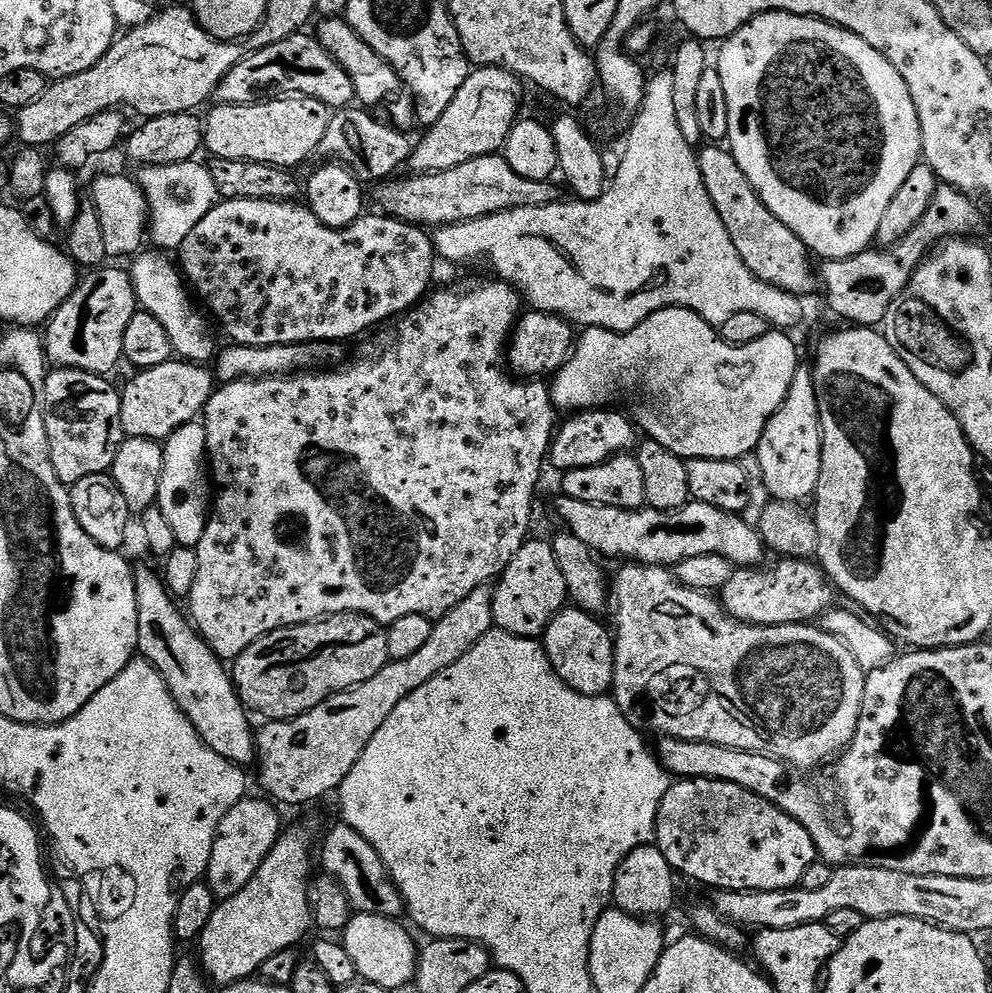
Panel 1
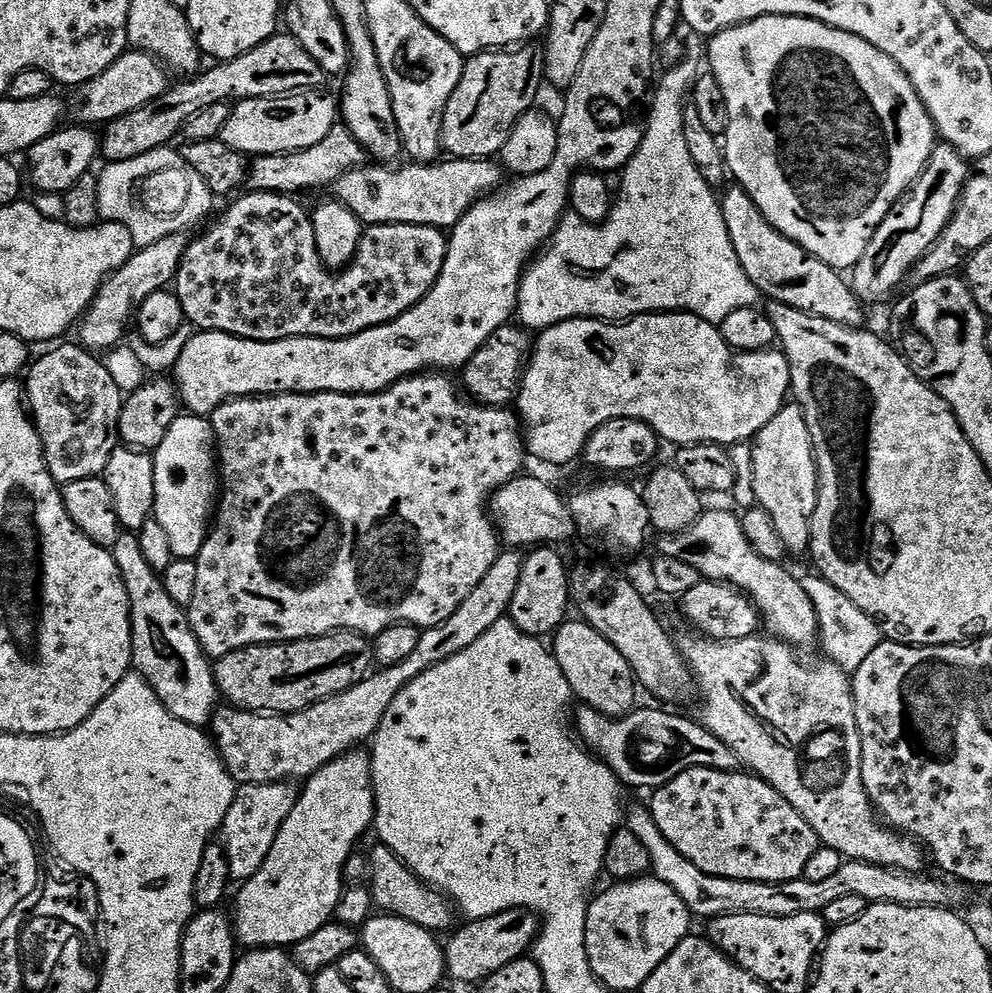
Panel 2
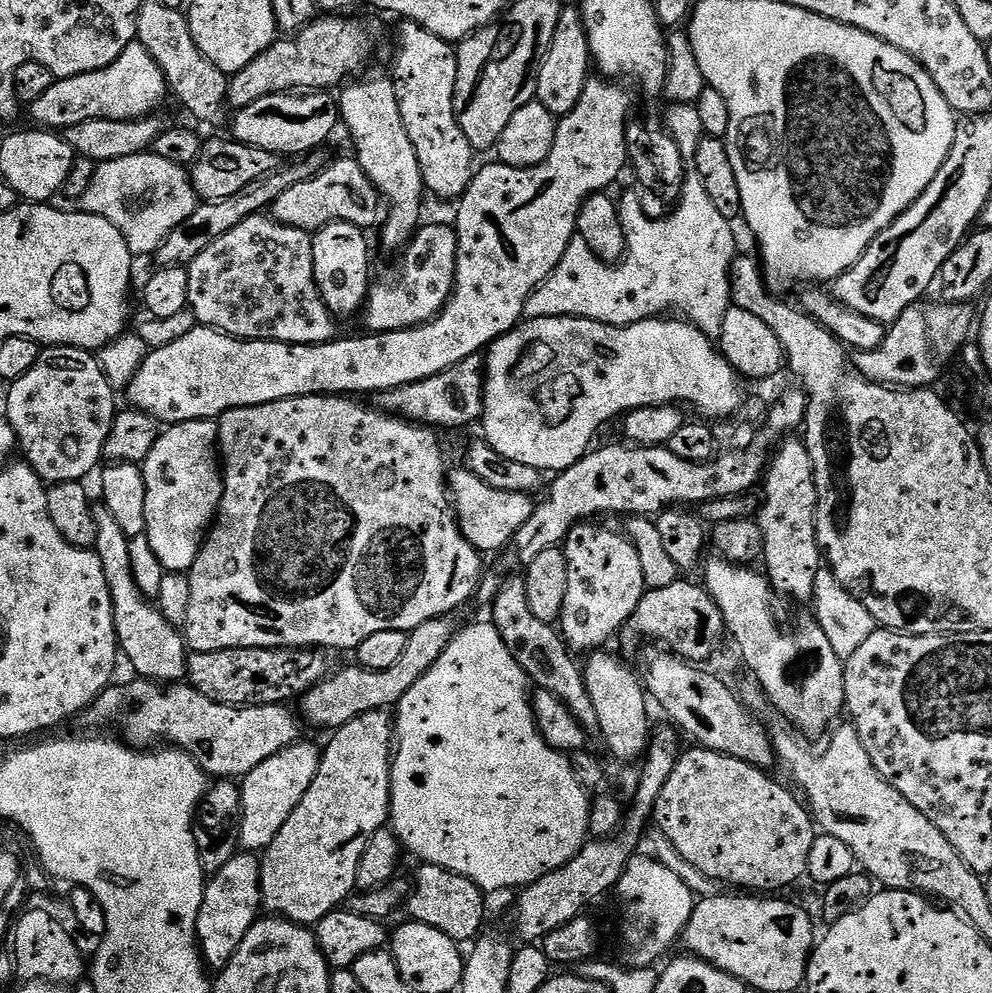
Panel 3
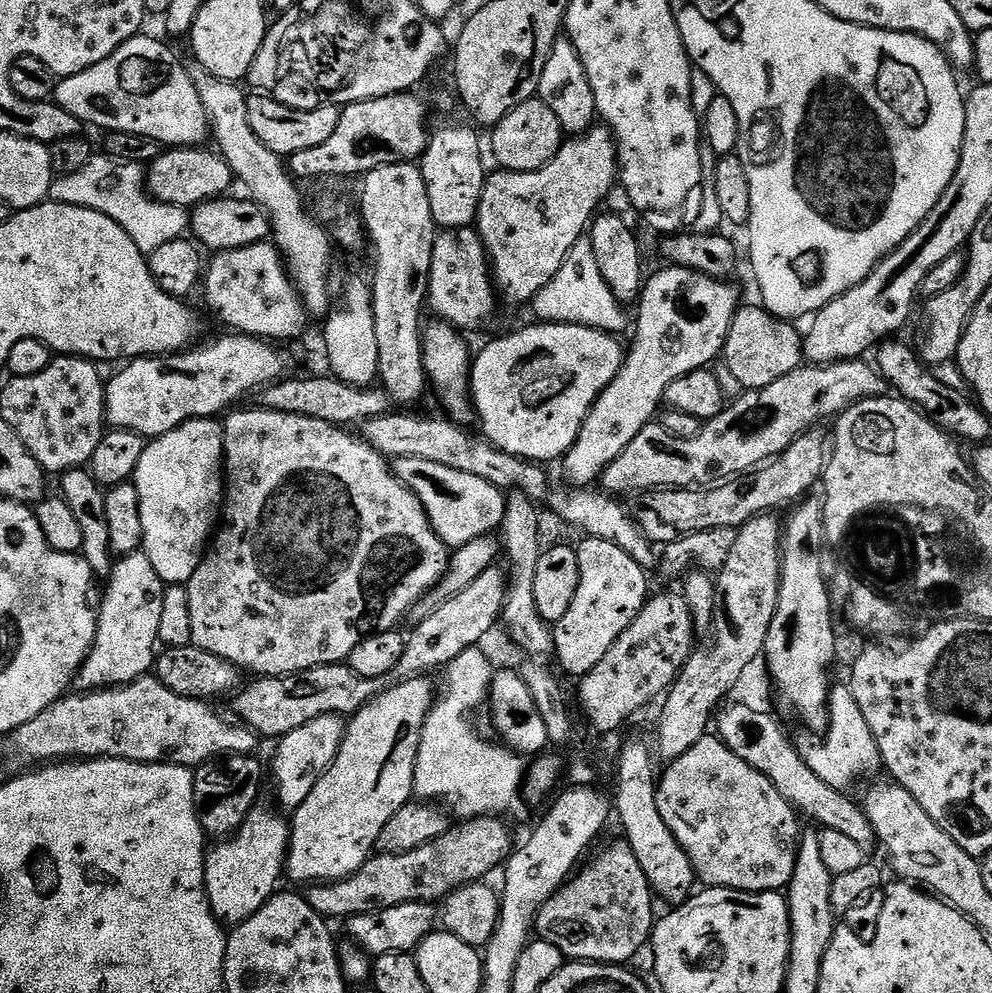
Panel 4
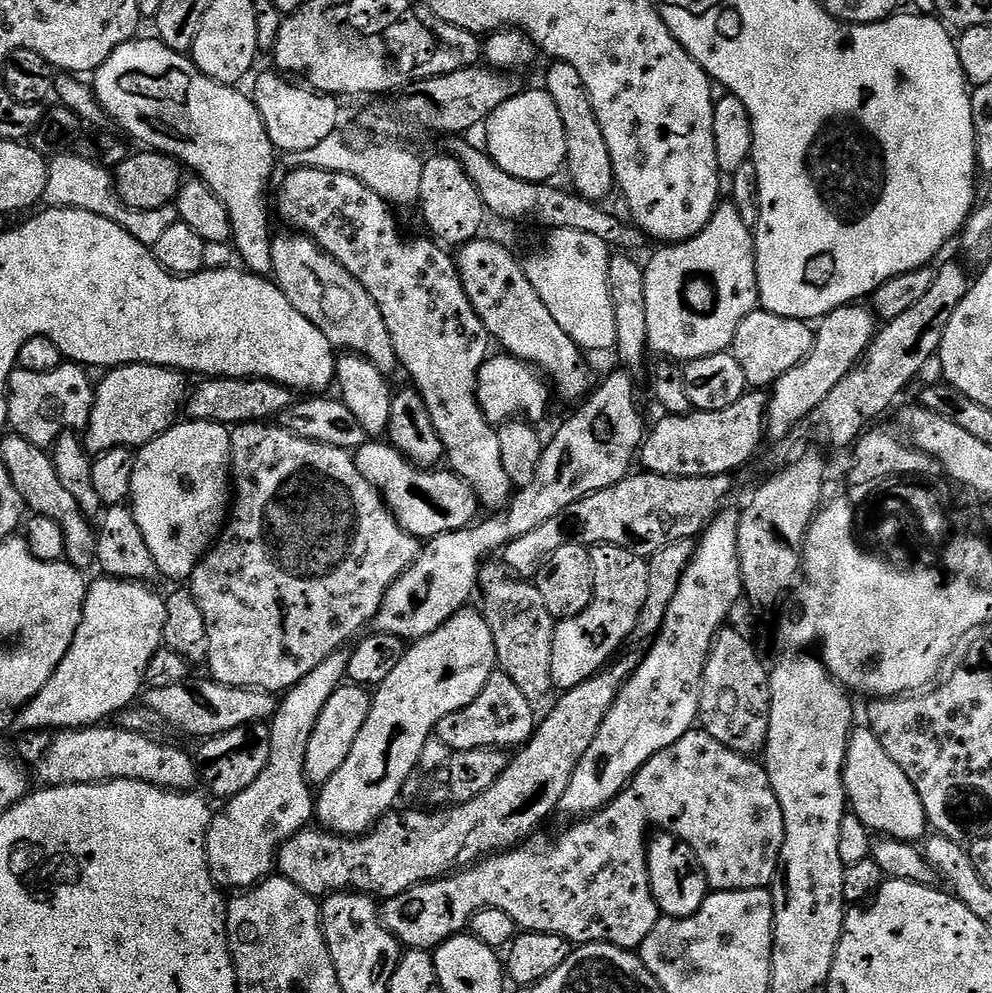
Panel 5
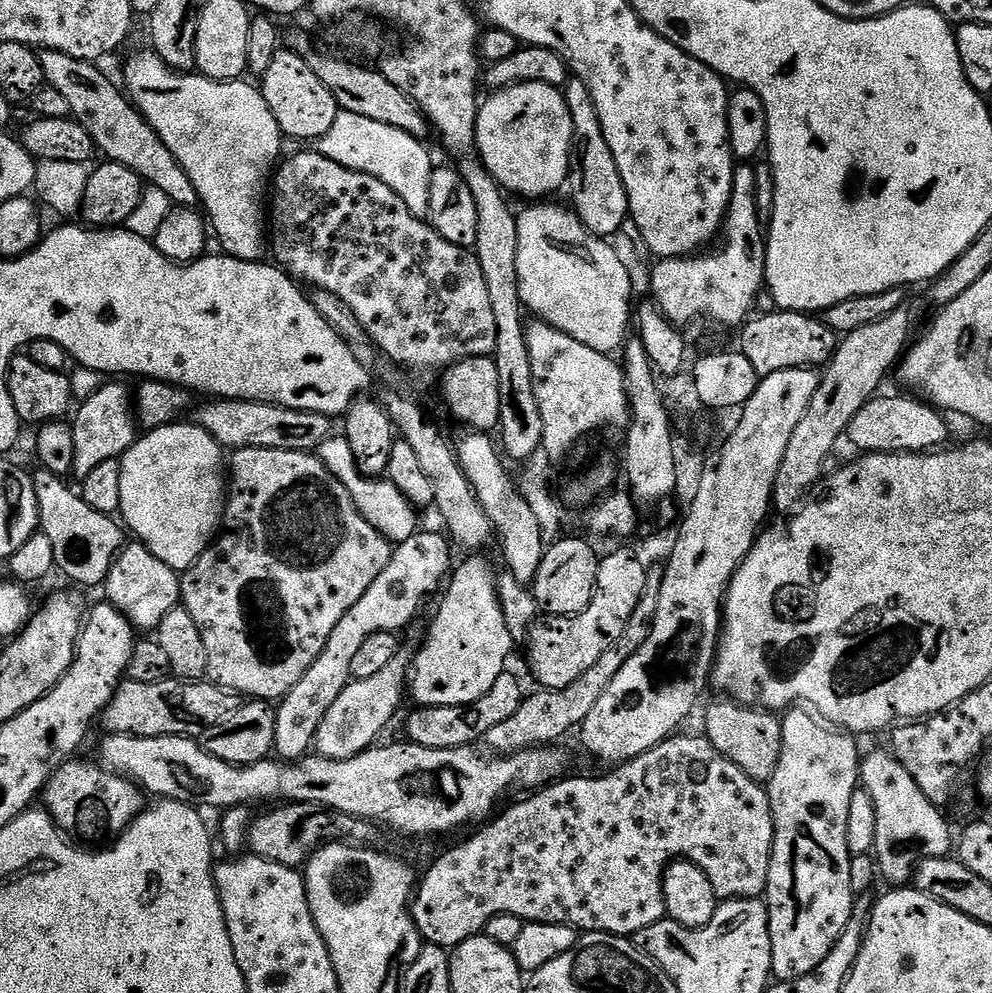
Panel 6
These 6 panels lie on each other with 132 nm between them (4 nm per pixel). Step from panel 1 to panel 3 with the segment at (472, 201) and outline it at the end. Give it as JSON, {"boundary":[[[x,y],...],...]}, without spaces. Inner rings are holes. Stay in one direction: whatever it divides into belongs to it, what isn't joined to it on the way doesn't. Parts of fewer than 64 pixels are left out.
{"boundary":[[[354,158],[336,160],[333,164],[331,161],[314,178],[298,182],[298,186],[286,190],[286,194],[281,194],[270,209],[272,219],[309,234],[321,232],[334,222],[346,222],[365,230],[375,229],[385,212],[386,201],[380,190],[370,178],[366,178],[362,166]]]}

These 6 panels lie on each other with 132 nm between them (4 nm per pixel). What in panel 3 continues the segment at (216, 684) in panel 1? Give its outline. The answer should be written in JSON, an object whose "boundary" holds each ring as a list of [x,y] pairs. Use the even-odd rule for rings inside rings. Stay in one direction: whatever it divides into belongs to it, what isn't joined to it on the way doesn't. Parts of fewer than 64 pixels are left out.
{"boundary":[[[103,502],[95,505],[95,526],[96,526],[96,557],[102,562],[102,568],[106,570],[106,580],[110,586],[110,596],[114,606],[114,622],[116,623],[116,639],[121,653],[128,655],[128,660],[132,663],[132,668],[137,677],[151,680],[153,682],[180,682],[188,675],[188,658],[190,649],[182,635],[181,629],[177,625],[171,624],[160,613],[159,607],[149,597],[144,595],[144,591],[138,586],[136,581],[136,570],[130,560],[130,538],[122,534],[122,529],[118,522],[114,522],[114,517],[110,515],[110,510],[106,510]]]}

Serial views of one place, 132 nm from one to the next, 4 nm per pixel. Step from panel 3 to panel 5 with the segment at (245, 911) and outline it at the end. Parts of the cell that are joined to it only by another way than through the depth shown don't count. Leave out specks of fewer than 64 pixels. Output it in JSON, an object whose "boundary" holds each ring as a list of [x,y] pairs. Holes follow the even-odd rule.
{"boundary":[[[338,650],[334,654],[330,654],[326,658],[326,662],[322,662],[322,666],[314,666],[314,670],[310,670],[310,674],[306,674],[306,678],[302,678],[302,682],[298,682],[293,688],[283,693],[282,699],[276,705],[276,712],[272,715],[268,724],[270,730],[270,759],[266,762],[266,770],[262,770],[262,774],[258,774],[258,778],[254,778],[254,782],[250,786],[246,786],[246,790],[242,790],[242,794],[232,797],[223,805],[224,812],[217,811],[212,817],[210,826],[208,827],[208,837],[206,838],[206,854],[208,855],[208,869],[212,875],[212,880],[224,890],[247,890],[253,888],[255,884],[262,880],[267,880],[273,875],[276,868],[276,856],[280,852],[280,847],[291,838],[294,834],[298,834],[303,828],[309,827],[314,820],[314,792],[308,783],[308,775],[306,774],[306,749],[310,746],[310,734],[314,734],[314,726],[318,726],[318,718],[322,714],[322,710],[326,706],[326,702],[330,702],[330,698],[345,683],[348,674],[348,655],[344,650]]]}

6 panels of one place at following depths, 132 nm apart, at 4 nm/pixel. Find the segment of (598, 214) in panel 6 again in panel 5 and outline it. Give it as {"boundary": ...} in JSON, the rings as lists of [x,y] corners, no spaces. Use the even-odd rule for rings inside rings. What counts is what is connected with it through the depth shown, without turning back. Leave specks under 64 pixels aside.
{"boundary":[[[557,60],[549,63],[548,73],[544,76],[543,91],[554,98],[554,106],[558,106],[558,114],[562,114],[562,126],[566,130],[566,172],[572,175],[571,187],[579,196],[587,200],[604,202],[617,187],[614,166],[610,158],[610,150],[606,146],[606,138],[602,138],[602,126],[598,126],[598,114],[594,114],[594,106],[590,102],[590,94],[586,90],[586,82],[582,82],[578,70],[566,62]]]}

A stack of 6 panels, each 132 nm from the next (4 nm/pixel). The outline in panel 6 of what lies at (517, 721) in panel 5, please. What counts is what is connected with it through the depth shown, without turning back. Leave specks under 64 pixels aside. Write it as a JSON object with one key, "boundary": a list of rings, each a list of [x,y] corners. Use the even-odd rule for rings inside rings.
{"boundary":[[[506,670],[490,686],[490,690],[482,698],[478,698],[473,704],[459,704],[458,706],[427,706],[413,707],[413,712],[408,716],[408,736],[411,743],[418,746],[426,746],[434,750],[446,750],[447,748],[467,748],[483,741],[486,730],[506,722],[506,718],[514,715],[514,710],[524,700],[525,689],[520,689],[520,680]]]}

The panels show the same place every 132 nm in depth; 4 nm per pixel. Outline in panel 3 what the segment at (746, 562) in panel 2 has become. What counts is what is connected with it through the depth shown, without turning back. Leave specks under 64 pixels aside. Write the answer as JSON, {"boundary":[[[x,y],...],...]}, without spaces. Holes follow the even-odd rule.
{"boundary":[[[723,558],[715,559],[703,565],[702,583],[716,599],[718,610],[722,610],[724,627],[730,633],[730,640],[736,643],[745,666],[791,727],[809,738],[820,736],[824,731],[827,733],[828,716],[845,711],[844,661],[830,646],[822,626],[808,615],[793,628],[780,628],[780,620],[776,617],[778,596],[767,575],[760,573],[759,576],[751,567],[730,564]]]}

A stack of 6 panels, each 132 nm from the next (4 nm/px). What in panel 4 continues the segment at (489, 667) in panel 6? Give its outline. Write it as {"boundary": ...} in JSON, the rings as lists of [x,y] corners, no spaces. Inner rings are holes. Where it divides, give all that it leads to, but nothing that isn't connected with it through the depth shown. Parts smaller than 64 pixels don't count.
{"boundary":[[[415,676],[413,680],[401,680],[393,683],[391,686],[385,687],[384,691],[377,694],[361,712],[356,713],[355,716],[347,721],[344,730],[344,741],[338,750],[335,762],[329,766],[326,774],[322,774],[318,786],[314,786],[314,790],[310,790],[310,798],[306,798],[306,802],[302,802],[302,806],[298,806],[291,813],[290,827],[292,829],[292,837],[288,843],[287,879],[292,879],[296,884],[304,884],[303,886],[311,885],[313,882],[345,880],[348,876],[354,875],[367,862],[369,856],[373,855],[376,848],[376,840],[382,834],[382,826],[386,826],[386,822],[390,822],[390,818],[394,818],[394,814],[398,814],[398,810],[402,810],[402,806],[406,806],[414,796],[416,787],[414,770],[416,769],[416,759],[420,749],[420,735],[434,703],[434,692],[432,696],[432,684],[430,681],[431,679],[423,676]]]}

